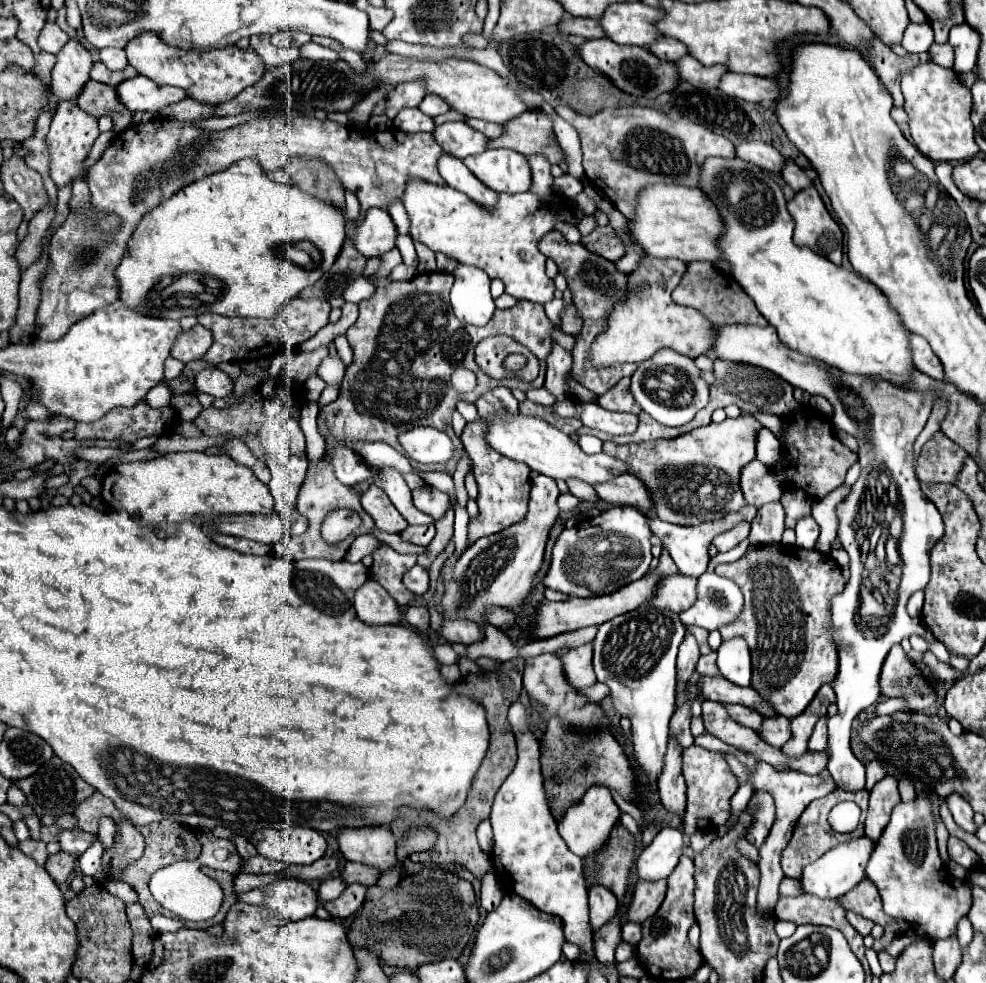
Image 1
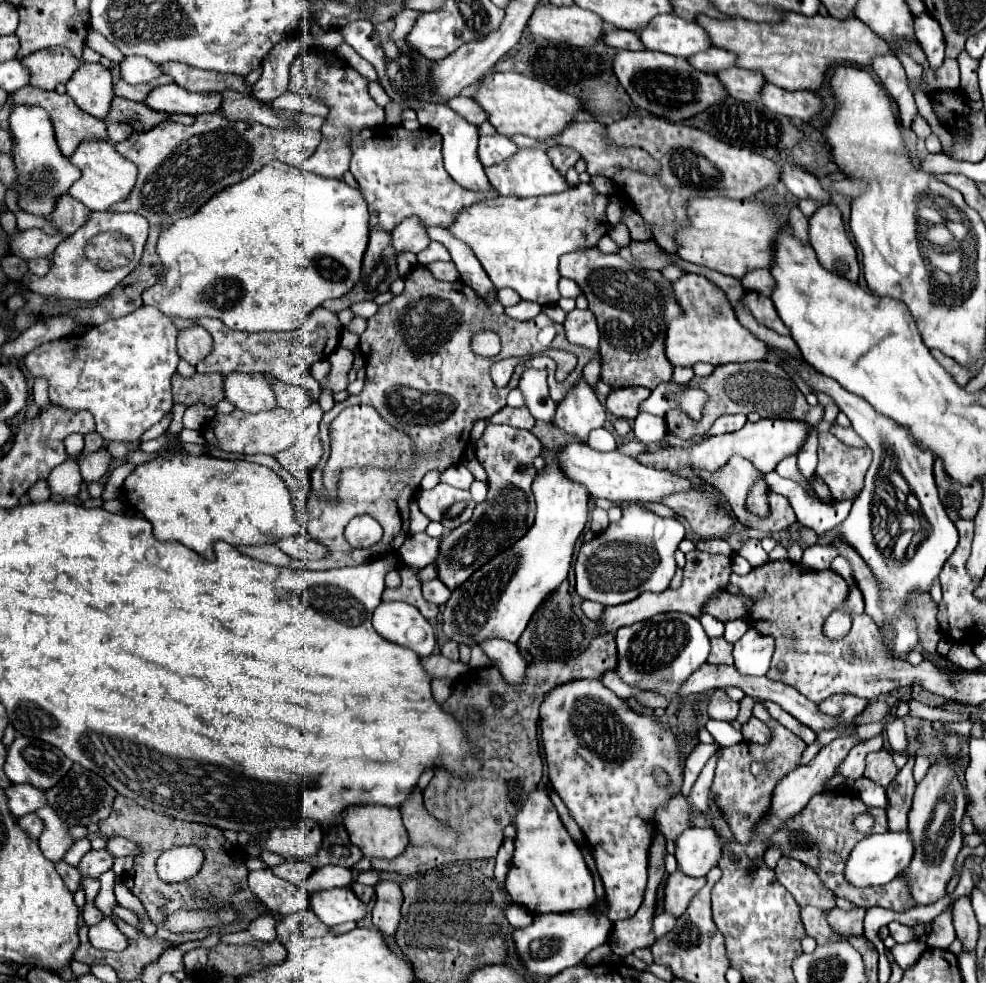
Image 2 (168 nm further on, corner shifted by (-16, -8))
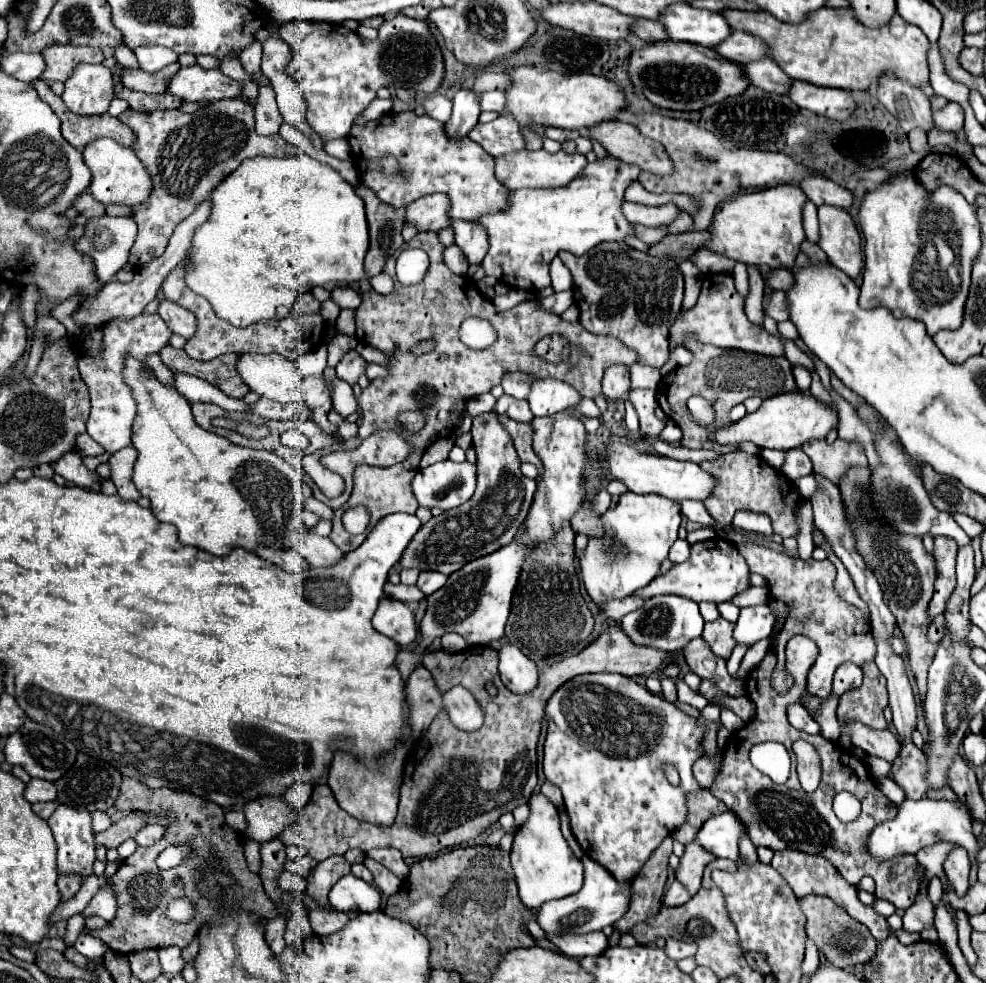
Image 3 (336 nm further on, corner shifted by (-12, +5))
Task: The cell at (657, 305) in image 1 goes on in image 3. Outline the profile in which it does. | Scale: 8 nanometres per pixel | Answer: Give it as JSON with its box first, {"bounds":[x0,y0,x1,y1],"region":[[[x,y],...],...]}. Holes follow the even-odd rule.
{"bounds":[670,274,784,356],"region":[[[710,274],[702,284],[702,292],[696,306],[690,310],[682,310],[672,322],[670,338],[676,342],[676,346],[682,346],[688,336],[696,336],[696,340],[700,340],[702,344],[712,344],[718,348],[738,348],[766,356],[782,356],[784,352],[784,346],[776,336],[768,334],[760,326],[754,326],[746,318],[744,298],[736,292],[730,274]]]}

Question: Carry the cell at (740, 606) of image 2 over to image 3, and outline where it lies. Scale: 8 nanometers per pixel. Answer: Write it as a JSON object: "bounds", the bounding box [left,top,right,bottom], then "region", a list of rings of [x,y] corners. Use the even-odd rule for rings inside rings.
{"bounds":[730,586,768,608],"region":[[[750,586],[748,590],[736,594],[730,602],[736,604],[738,608],[756,606],[756,604],[766,604],[766,602],[768,602],[768,588],[762,588],[762,586]]]}

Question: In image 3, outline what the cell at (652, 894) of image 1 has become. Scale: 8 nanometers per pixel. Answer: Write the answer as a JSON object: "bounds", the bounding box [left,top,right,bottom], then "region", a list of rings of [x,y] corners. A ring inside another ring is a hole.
{"bounds":[676,844,714,896],"region":[[[686,844],[680,864],[676,868],[676,880],[680,884],[684,884],[684,888],[694,896],[700,888],[702,872],[704,872],[706,864],[712,860],[714,860],[714,856],[710,852],[706,852],[704,848],[700,848],[698,844]]]}

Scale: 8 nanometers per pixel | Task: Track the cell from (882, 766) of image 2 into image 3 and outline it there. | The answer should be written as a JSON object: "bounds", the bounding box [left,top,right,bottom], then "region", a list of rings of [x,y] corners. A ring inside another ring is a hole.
{"bounds":[868,756,890,778],"region":[[[868,756],[868,766],[870,766],[870,772],[872,772],[872,776],[874,776],[874,778],[888,776],[888,772],[890,772],[890,764],[888,764],[884,758]]]}

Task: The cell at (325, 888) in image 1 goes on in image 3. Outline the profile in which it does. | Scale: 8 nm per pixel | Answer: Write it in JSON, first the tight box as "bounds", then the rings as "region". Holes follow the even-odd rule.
{"bounds":[366,848,408,878],"region":[[[378,848],[378,850],[372,850],[366,854],[368,858],[384,864],[388,870],[392,870],[396,876],[400,878],[406,878],[408,876],[408,866],[404,864],[402,860],[402,854],[396,852],[396,848]]]}

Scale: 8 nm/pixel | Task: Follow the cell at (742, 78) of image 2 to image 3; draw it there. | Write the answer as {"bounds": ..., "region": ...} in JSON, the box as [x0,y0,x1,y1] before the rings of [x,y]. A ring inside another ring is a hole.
{"bounds":[742,58,792,94],"region":[[[762,58],[758,62],[748,62],[742,66],[742,70],[744,70],[744,76],[748,78],[750,86],[756,86],[756,88],[762,88],[762,90],[774,92],[774,94],[784,94],[784,90],[792,82],[792,78],[788,78],[770,58]]]}

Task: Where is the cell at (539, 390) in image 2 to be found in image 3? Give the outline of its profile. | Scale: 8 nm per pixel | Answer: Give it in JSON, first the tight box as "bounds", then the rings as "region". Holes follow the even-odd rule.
{"bounds":[502,372,536,400],"region":[[[512,372],[512,374],[506,374],[504,380],[502,380],[504,394],[510,394],[510,396],[520,398],[520,400],[526,400],[534,380],[536,380],[536,376],[530,374],[530,372]]]}

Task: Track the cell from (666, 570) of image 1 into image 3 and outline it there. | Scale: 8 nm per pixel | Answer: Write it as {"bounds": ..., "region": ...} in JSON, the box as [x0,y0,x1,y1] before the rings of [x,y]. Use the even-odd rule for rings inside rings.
{"bounds":[634,538,748,602],"region":[[[712,538],[700,544],[690,546],[690,558],[682,564],[674,564],[674,568],[668,574],[656,576],[648,586],[634,592],[634,596],[640,596],[644,600],[658,596],[658,594],[676,594],[684,596],[694,602],[726,602],[732,596],[744,592],[748,588],[748,566],[746,560],[740,556],[736,546],[724,538]]]}

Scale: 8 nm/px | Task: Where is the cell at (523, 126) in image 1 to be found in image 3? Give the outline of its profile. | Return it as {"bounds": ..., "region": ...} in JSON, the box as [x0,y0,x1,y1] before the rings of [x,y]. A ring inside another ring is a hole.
{"bounds":[588,120,672,176],"region":[[[620,120],[598,122],[588,128],[588,138],[598,140],[608,156],[616,156],[616,160],[624,160],[624,164],[636,164],[658,176],[672,172],[672,162],[660,142],[638,134],[638,128],[632,124]]]}

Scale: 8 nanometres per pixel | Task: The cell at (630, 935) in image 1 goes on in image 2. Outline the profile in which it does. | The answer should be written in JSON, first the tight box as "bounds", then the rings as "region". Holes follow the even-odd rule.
{"bounds":[654,913,676,937],"region":[[[660,913],[660,915],[656,915],[656,919],[654,919],[654,933],[656,933],[656,937],[662,937],[664,933],[668,933],[672,927],[676,925],[676,917],[672,915],[672,913]]]}

